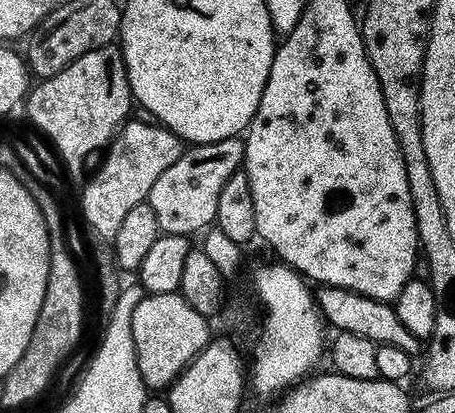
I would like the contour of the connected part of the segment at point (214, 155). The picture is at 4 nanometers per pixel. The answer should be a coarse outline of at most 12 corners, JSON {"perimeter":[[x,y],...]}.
{"perimeter":[[240,138],[182,150],[151,185],[166,235],[193,237],[217,217],[242,170]]}

